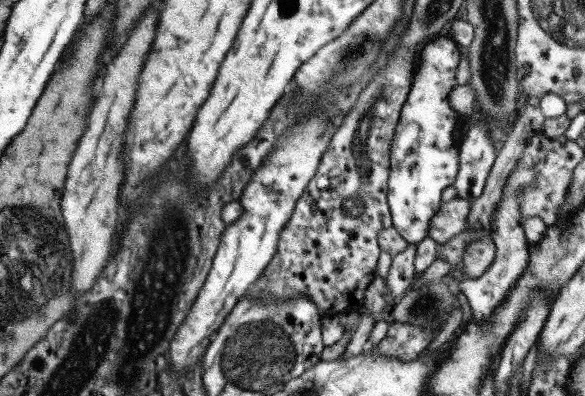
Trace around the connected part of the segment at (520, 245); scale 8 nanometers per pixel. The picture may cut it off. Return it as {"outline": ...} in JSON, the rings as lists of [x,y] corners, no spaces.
{"outline":[[[531,167],[513,169],[507,176],[501,199],[496,204],[494,216],[489,222],[490,237],[495,245],[495,254],[491,264],[477,278],[466,277],[459,282],[449,275],[440,278],[442,284],[450,285],[450,291],[464,295],[467,305],[471,309],[471,317],[475,323],[485,323],[487,317],[493,315],[493,311],[503,305],[507,300],[511,289],[516,285],[515,281],[522,275],[529,262],[529,252],[526,238],[522,229],[524,216],[519,212],[519,189],[524,186],[533,186],[535,171]]]}

